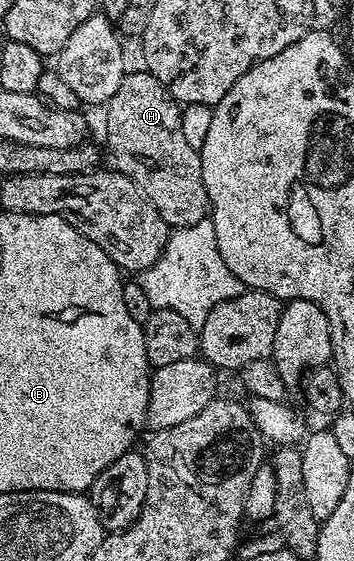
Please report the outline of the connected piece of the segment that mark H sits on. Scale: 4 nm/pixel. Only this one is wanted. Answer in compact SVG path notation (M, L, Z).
M139 68L136 74L131 72L124 73L121 80L121 88L117 88L117 92L113 92L113 96L105 103L107 110L107 146L111 149L111 158L114 169L119 170L123 174L130 176L134 182L143 190L143 195L153 204L153 208L157 208L157 212L161 216L161 220L165 220L168 227L178 228L181 226L192 226L197 224L203 218L208 217L209 203L207 193L205 192L205 180L201 176L201 160L199 159L199 151L189 148L189 143L185 141L185 136L181 133L181 116L183 111L180 103L175 101L175 97L169 93L161 84L161 80L157 80L157 76L148 74L146 69Z

